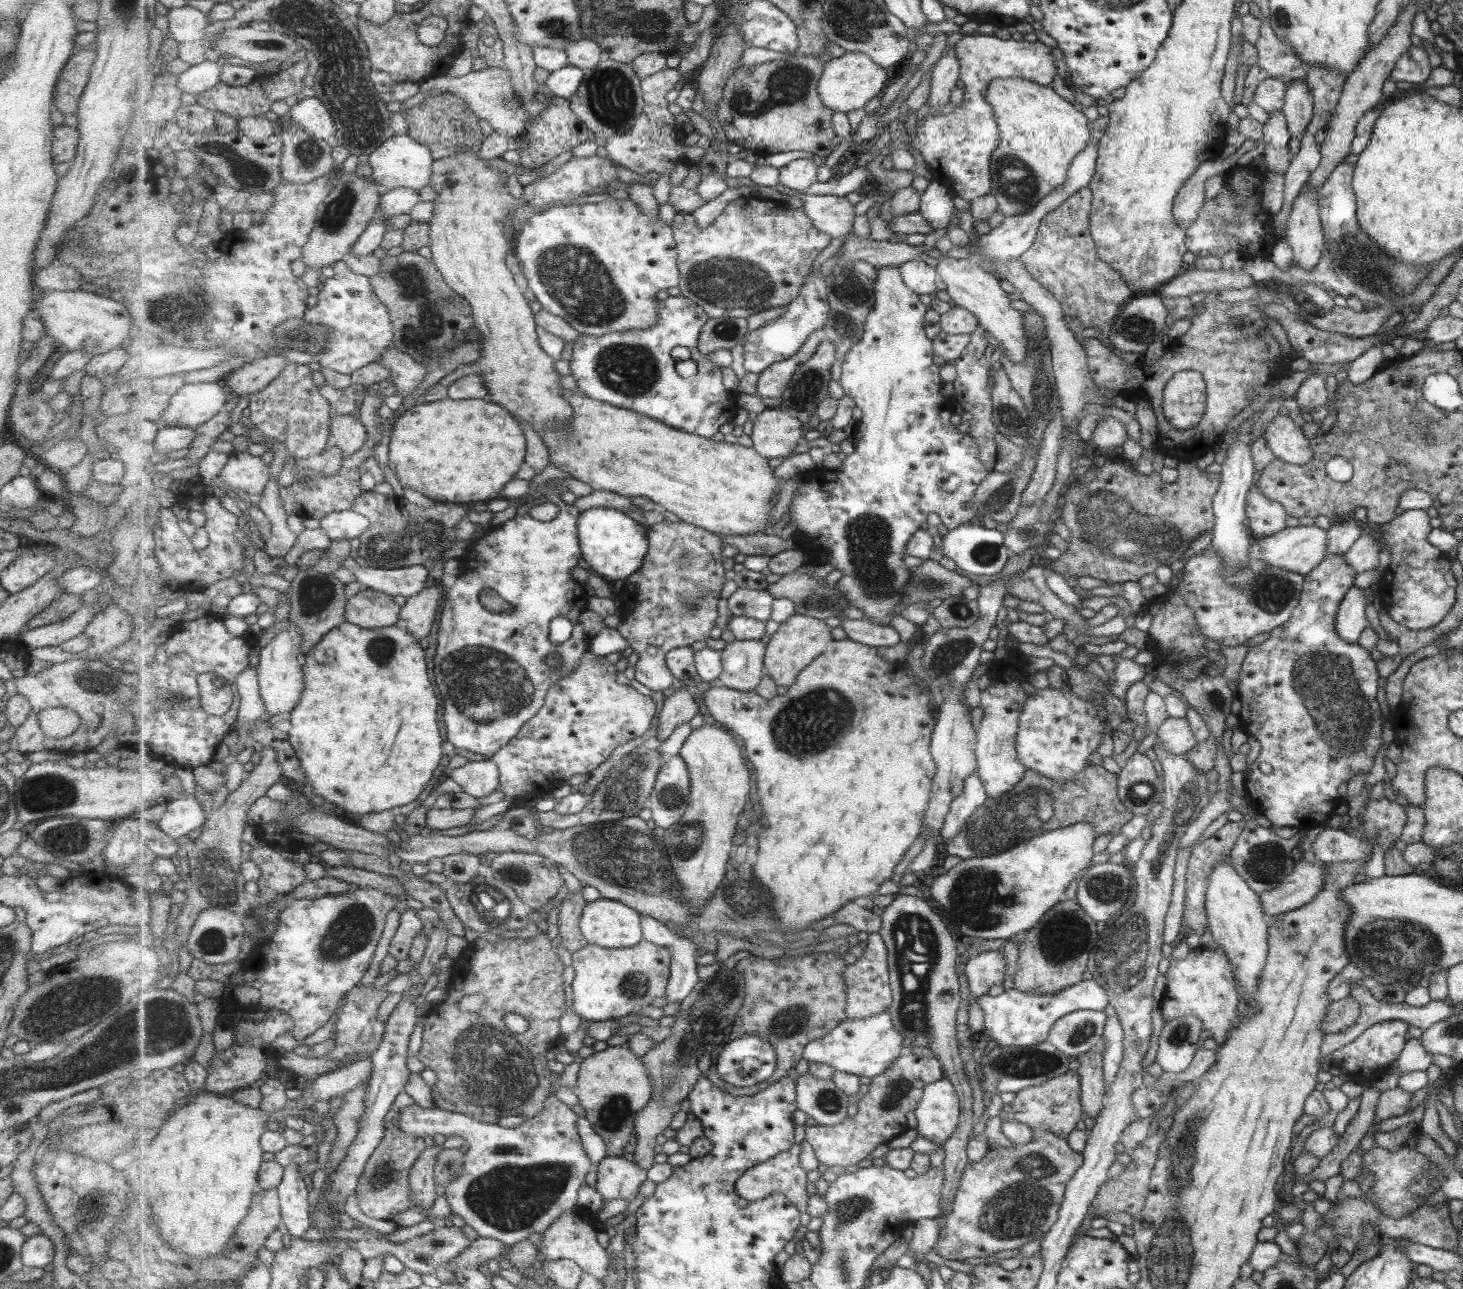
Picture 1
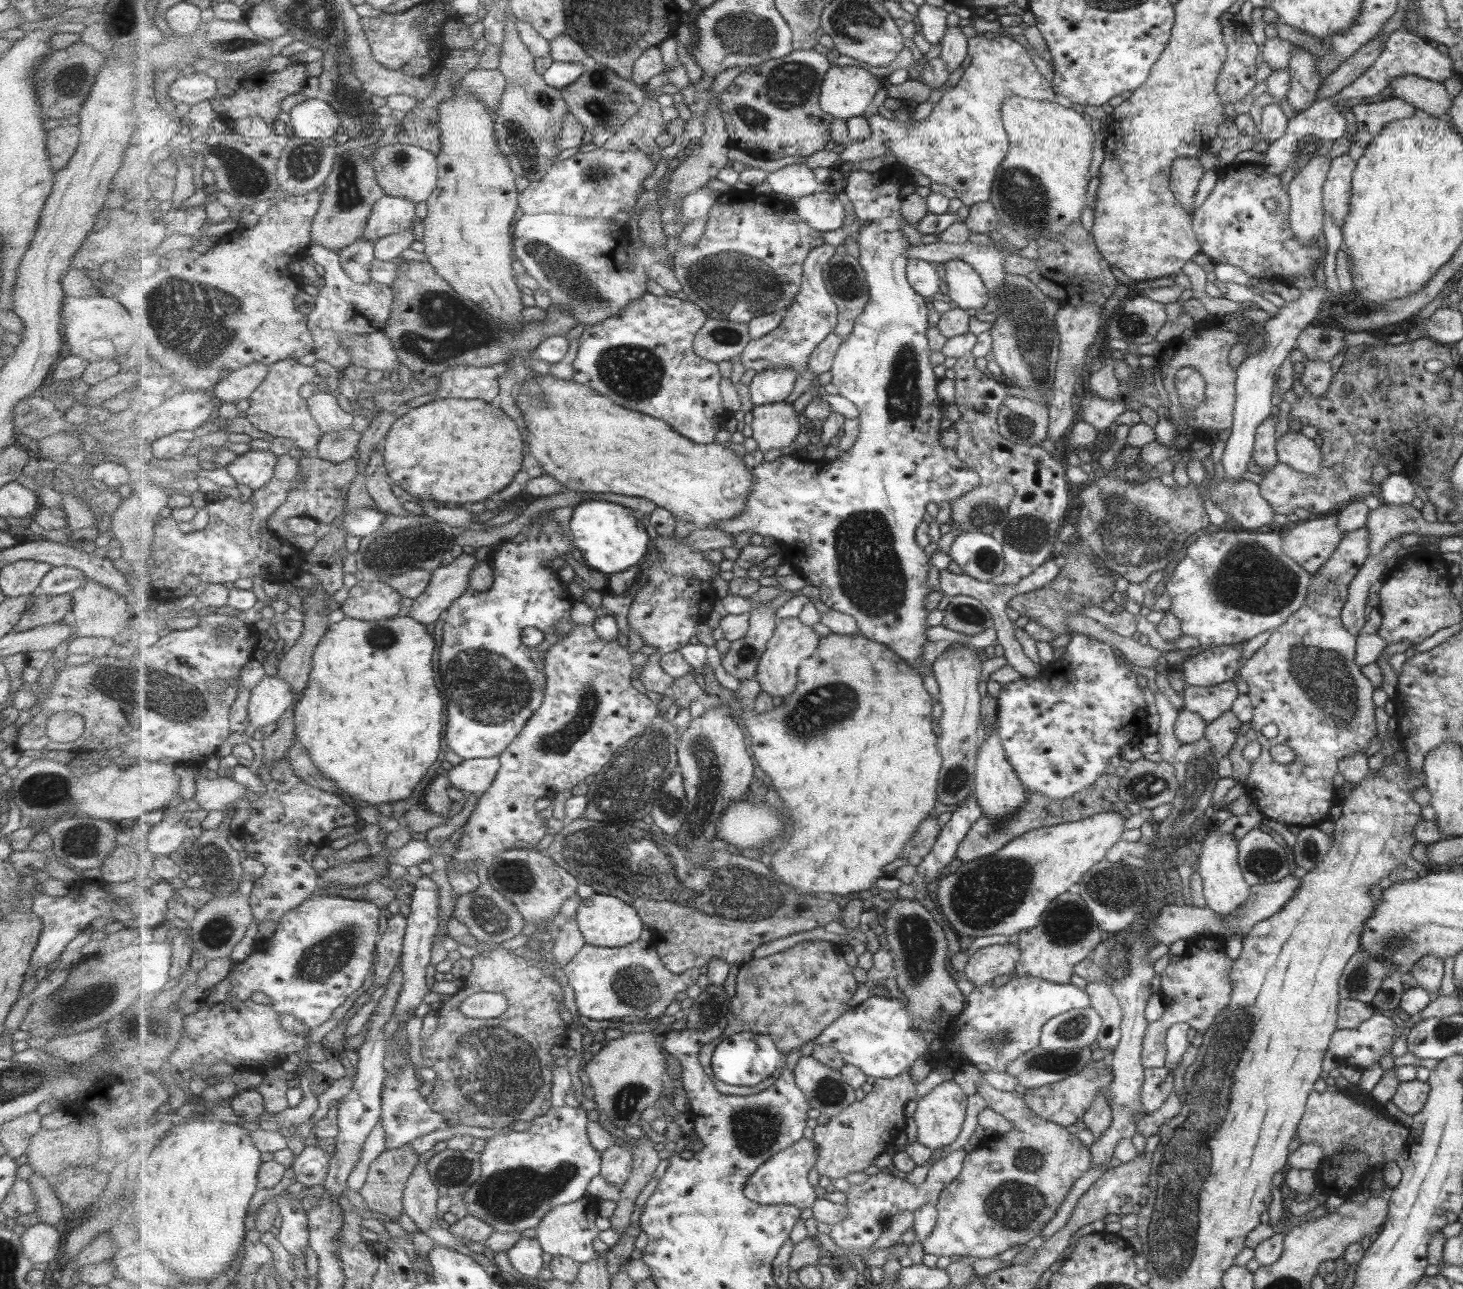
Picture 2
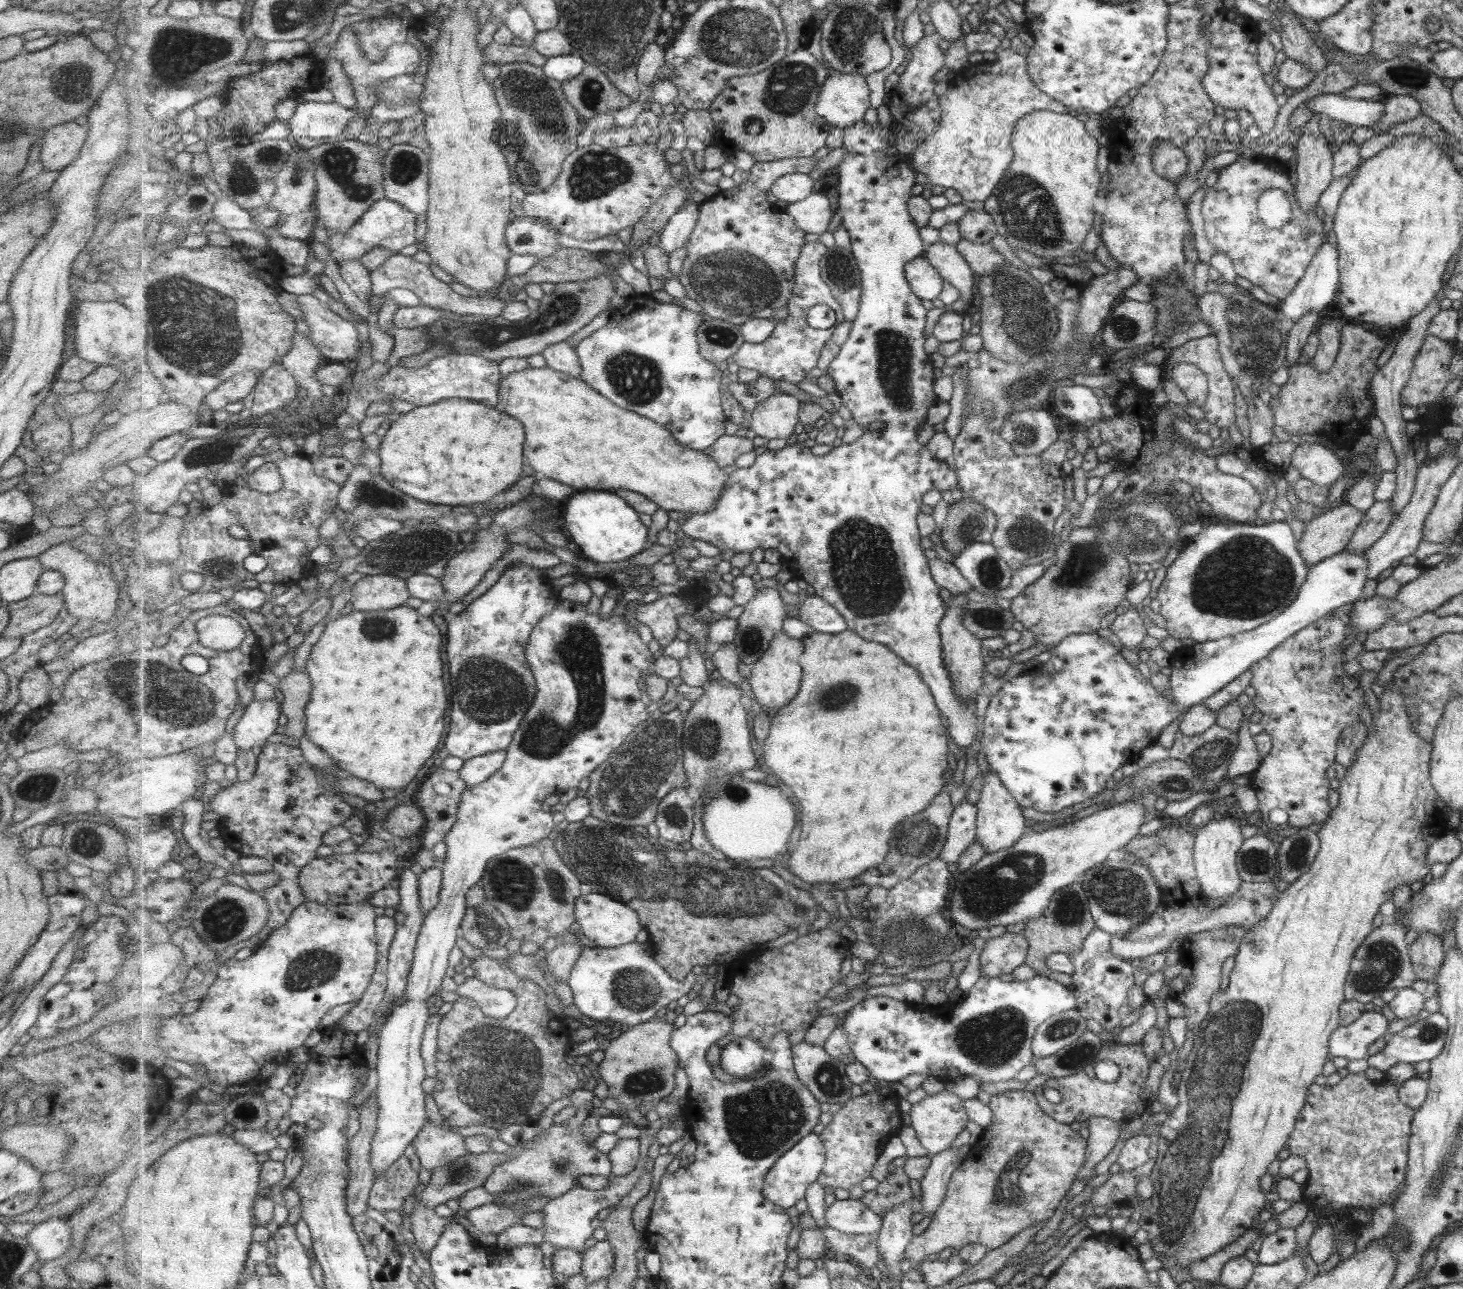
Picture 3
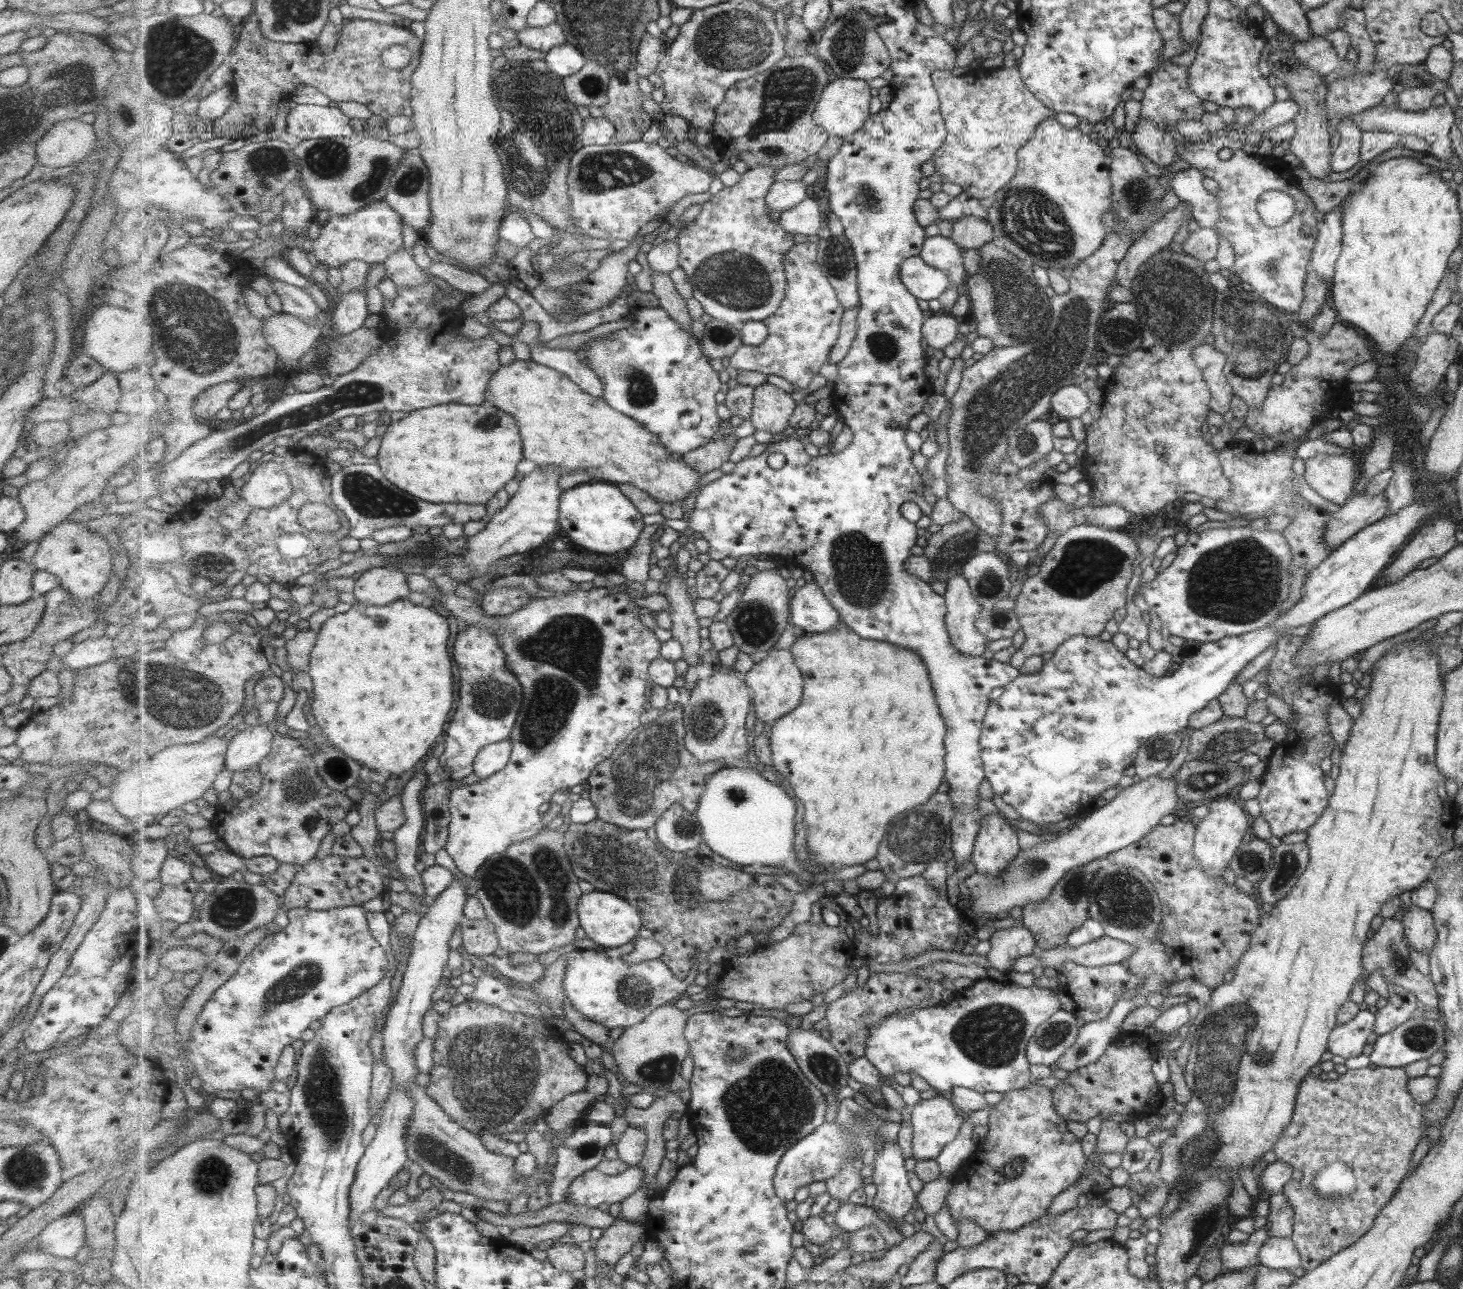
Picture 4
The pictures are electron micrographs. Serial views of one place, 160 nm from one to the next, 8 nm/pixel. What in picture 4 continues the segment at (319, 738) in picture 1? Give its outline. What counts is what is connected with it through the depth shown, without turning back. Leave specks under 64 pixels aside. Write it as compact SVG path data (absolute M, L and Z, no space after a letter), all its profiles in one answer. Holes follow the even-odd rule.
M401 599L387 606L369 606L367 603L355 602L344 614L336 614L327 619L319 630L319 638L311 653L311 666L308 671L313 682L313 693L316 696L312 705L312 714L325 738L361 766L374 769L387 776L399 776L407 772L409 768L413 768L419 760L423 760L429 754L429 750L434 747L433 742L437 742L437 738L441 736L449 720L449 712L453 710L453 704L455 704L455 690L453 690L455 676L453 676L453 660L449 652L451 623L451 619L441 616L437 610L434 610L431 602L418 606L409 599Z

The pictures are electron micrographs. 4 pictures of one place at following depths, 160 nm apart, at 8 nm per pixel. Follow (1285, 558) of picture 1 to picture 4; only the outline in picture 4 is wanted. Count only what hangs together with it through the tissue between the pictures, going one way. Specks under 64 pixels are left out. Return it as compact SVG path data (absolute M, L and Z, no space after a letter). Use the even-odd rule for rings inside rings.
M1384 492L1373 495L1357 494L1349 498L1337 512L1329 514L1325 526L1324 544L1329 550L1337 549L1355 537L1365 526L1384 518L1388 510Z

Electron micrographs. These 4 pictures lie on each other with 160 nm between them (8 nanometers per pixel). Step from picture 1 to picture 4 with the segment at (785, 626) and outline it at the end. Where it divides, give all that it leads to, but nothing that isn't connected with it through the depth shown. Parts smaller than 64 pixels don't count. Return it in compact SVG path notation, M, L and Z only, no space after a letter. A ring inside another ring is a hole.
M790 649L771 650L749 672L742 674L745 682L754 693L755 716L763 723L774 724L785 714L793 712L802 703L804 697L804 674L797 666L794 654Z

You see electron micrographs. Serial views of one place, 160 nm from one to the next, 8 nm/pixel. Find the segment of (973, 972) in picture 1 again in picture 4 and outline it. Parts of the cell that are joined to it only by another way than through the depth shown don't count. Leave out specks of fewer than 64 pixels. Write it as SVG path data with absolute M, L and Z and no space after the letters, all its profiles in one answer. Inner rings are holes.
M1008 927L995 930L988 939L991 946L986 954L987 969L1006 974L1013 962L1019 957L1029 956L1036 952L1033 935L1025 927Z

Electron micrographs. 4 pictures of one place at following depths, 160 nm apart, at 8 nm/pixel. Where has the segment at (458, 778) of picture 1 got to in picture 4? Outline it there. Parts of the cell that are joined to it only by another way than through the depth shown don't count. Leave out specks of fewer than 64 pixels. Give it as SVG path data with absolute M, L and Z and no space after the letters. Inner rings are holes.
M510 738L484 746L480 750L477 759L475 759L473 772L481 779L501 772L501 770L509 765L513 749L514 746Z

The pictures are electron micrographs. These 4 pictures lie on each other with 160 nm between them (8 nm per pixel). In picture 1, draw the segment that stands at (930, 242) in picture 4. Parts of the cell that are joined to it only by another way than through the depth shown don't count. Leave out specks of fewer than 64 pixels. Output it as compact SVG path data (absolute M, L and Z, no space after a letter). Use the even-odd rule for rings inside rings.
M945 254L939 258L936 270L940 275L939 283L949 295L954 306L976 315L979 328L987 331L996 339L1010 361L1024 361L1028 339L1023 327L1023 318L1020 317L1019 311L1009 307L1011 296L1003 292L997 279L984 272L972 258L952 259L946 257Z

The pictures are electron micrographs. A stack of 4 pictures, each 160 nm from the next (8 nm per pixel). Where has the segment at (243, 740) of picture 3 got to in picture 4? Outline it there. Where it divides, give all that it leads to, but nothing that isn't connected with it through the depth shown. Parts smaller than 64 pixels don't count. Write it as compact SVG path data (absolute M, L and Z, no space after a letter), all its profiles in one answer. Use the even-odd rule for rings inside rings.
M259 720L256 725L235 735L230 741L226 770L235 774L260 766L272 752L274 732L269 729L269 723Z

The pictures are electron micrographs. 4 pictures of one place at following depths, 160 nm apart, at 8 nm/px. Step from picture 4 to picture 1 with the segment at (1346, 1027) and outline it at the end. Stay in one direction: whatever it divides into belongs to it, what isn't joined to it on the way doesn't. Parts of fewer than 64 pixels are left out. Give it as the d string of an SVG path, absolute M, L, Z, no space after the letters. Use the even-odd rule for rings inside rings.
M1387 1020L1372 1025L1359 1036L1356 1036L1349 1044L1342 1045L1334 1050L1331 1053L1331 1061L1337 1062L1337 1064L1342 1063L1347 1072L1353 1072L1353 1074L1363 1072L1363 1080L1367 1080L1369 1076L1376 1075L1375 1072L1379 1072L1379 1068L1387 1066L1399 1056L1406 1041L1405 1033L1407 1031L1408 1024L1399 1020Z

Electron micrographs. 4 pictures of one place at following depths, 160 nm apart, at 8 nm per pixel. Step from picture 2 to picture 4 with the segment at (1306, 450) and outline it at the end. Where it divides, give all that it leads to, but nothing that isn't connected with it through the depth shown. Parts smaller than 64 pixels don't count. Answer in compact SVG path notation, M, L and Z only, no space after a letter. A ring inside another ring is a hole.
M1317 454L1304 466L1303 481L1321 498L1341 507L1353 494L1355 466L1351 458Z

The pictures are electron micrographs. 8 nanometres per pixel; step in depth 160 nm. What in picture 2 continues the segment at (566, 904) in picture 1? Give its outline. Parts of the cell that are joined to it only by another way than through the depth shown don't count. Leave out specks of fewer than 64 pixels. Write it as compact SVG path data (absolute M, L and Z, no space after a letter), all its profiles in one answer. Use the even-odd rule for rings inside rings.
M574 917L564 921L555 935L551 953L559 966L565 968L586 946L584 934L581 932L578 920Z

